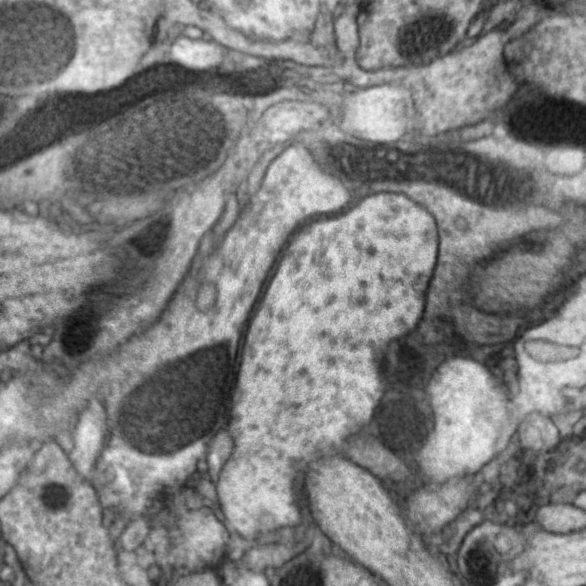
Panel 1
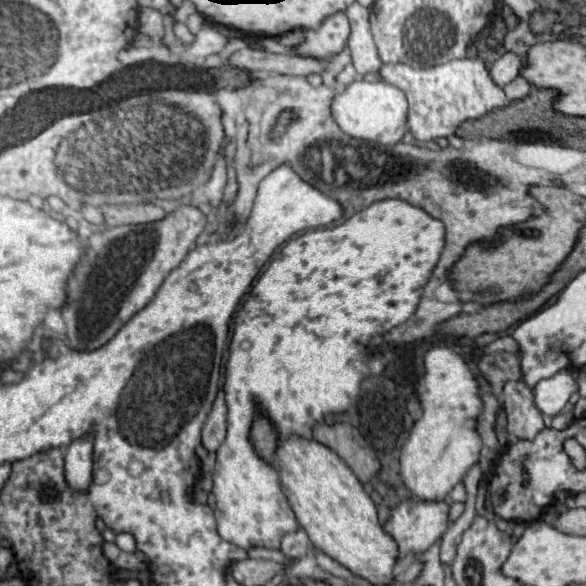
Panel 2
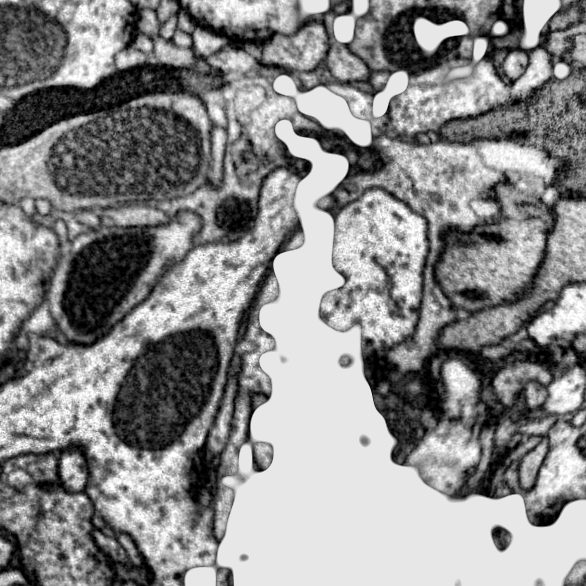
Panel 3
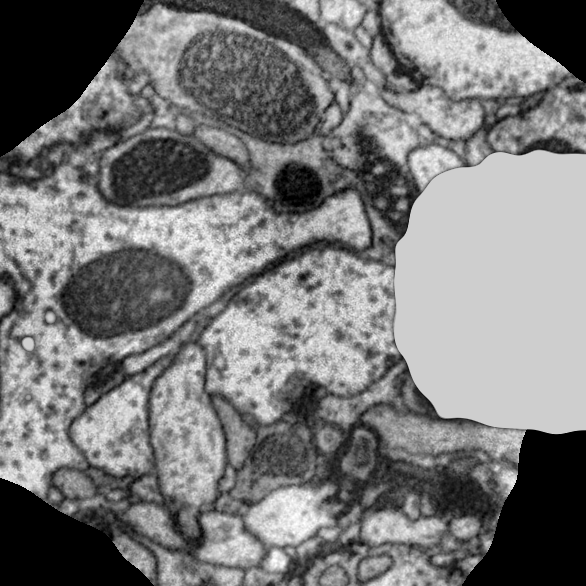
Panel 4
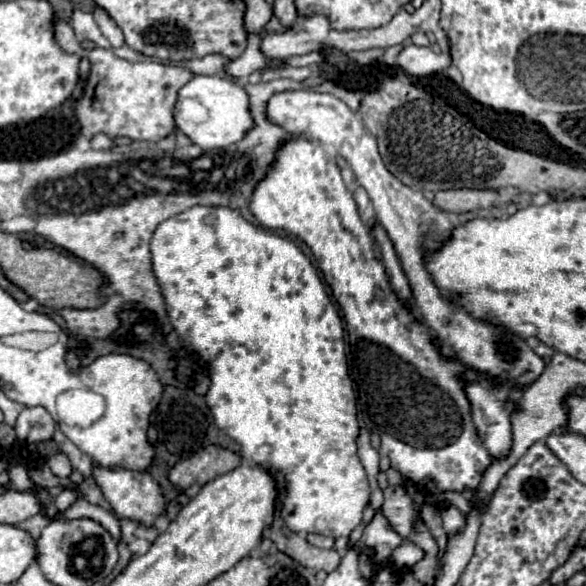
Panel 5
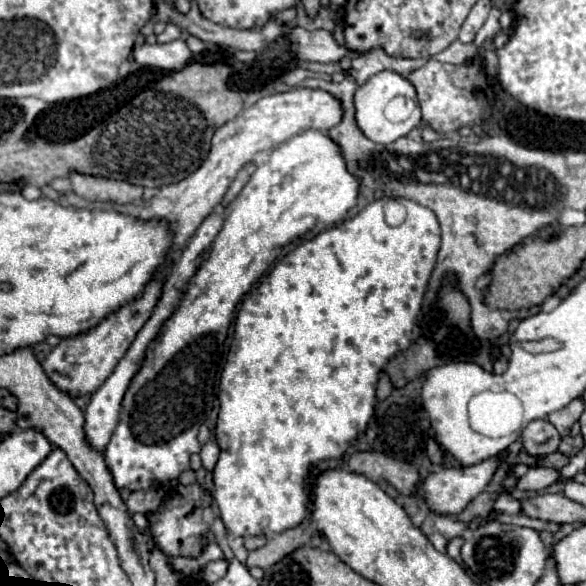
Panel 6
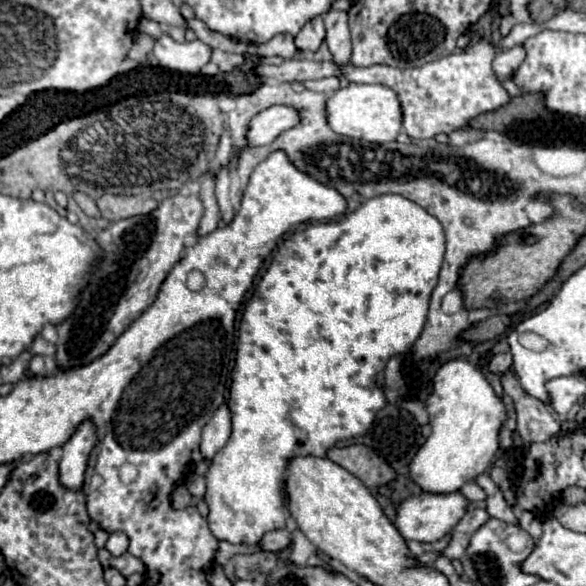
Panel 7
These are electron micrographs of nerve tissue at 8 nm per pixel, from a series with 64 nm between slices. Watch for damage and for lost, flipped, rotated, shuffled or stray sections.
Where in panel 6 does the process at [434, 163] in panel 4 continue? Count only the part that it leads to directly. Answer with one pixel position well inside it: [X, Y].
[387, 107]

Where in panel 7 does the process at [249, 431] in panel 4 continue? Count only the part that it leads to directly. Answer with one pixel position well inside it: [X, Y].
[367, 466]

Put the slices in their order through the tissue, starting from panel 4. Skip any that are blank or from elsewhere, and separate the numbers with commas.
4, 3, 2, 7, 1, 5, 6

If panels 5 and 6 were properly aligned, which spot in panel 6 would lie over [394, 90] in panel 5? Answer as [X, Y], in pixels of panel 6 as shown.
[199, 88]

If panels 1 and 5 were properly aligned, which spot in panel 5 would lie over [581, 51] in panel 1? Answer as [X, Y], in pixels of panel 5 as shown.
[7, 74]

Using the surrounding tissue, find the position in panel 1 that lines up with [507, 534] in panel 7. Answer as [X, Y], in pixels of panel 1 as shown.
[494, 535]

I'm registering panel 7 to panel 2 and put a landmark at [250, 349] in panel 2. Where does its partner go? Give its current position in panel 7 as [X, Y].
[263, 357]

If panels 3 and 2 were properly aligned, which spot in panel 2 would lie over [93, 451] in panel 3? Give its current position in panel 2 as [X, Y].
[95, 453]

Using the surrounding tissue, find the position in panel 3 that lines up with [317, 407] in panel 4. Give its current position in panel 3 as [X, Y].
[383, 369]

